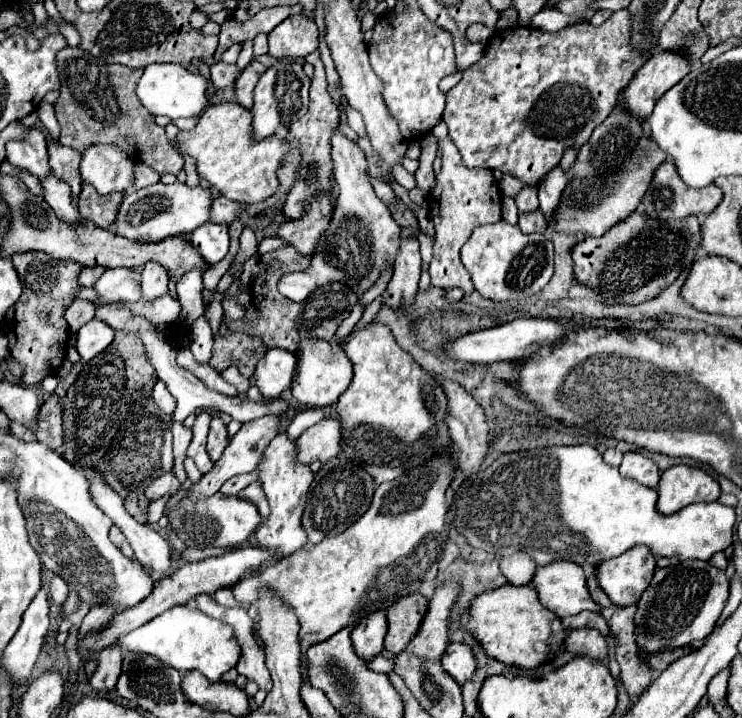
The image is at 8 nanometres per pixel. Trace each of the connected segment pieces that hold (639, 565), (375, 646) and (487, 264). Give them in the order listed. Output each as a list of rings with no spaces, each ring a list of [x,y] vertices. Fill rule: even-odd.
[[[633,547],[621,557],[603,561],[597,567],[597,579],[613,605],[629,607],[637,605],[643,591],[655,573],[655,557],[645,547]]]
[[[373,613],[373,615],[361,619],[355,625],[355,629],[351,631],[351,641],[353,641],[355,653],[365,659],[379,655],[383,649],[385,633],[387,633],[385,613]]]
[[[505,221],[473,229],[461,249],[461,261],[473,277],[475,289],[491,301],[525,299],[539,293],[553,275],[553,243],[541,235],[525,235],[517,225]]]

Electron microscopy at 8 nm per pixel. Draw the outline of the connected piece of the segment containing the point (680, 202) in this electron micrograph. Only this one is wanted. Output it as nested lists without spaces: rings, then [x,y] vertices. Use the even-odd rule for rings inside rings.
[[[665,161],[657,167],[657,173],[653,173],[653,181],[649,183],[649,189],[645,191],[645,197],[641,199],[645,213],[653,219],[681,219],[687,215],[709,215],[723,199],[723,191],[717,185],[707,185],[703,189],[691,189],[687,187],[681,177],[677,175],[677,169],[673,163]]]

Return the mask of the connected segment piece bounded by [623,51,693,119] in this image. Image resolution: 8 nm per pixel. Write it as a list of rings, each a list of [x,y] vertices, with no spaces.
[[[655,53],[625,87],[625,107],[633,115],[647,119],[657,103],[657,97],[681,81],[691,71],[691,67],[693,63],[685,61],[685,57],[677,57],[677,53]]]

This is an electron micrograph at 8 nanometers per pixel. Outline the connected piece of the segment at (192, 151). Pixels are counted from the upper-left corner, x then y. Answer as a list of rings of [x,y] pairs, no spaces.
[[[217,103],[209,105],[199,117],[191,131],[179,131],[175,137],[175,147],[191,155],[197,165],[201,179],[217,187],[221,195],[243,205],[259,203],[277,191],[277,165],[289,145],[279,137],[267,137],[259,141],[257,147],[251,141],[251,111],[245,111],[239,103]]]

